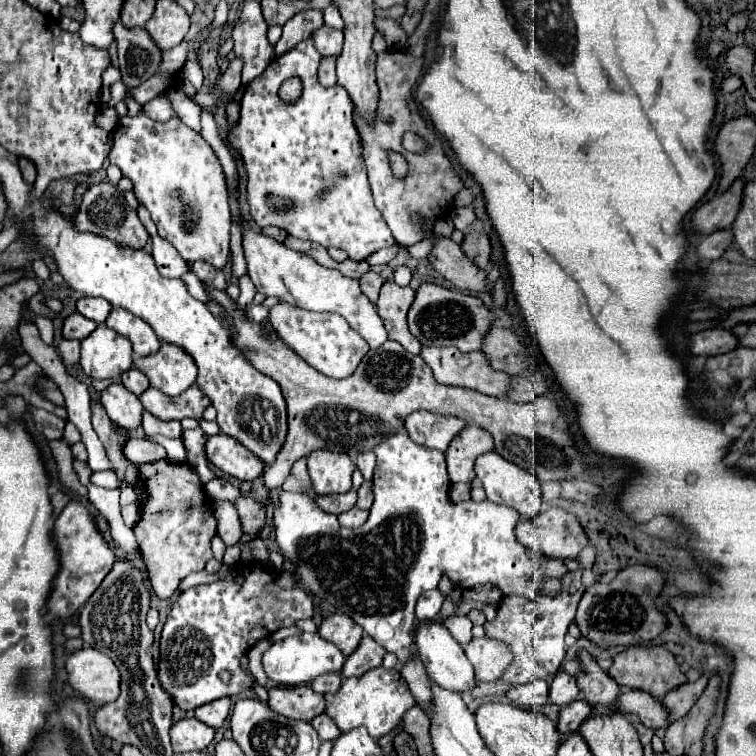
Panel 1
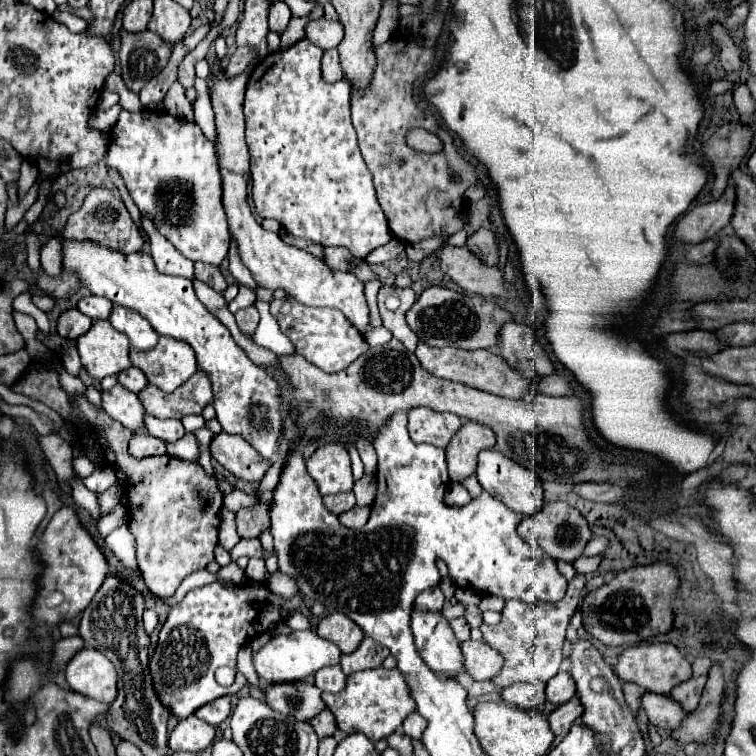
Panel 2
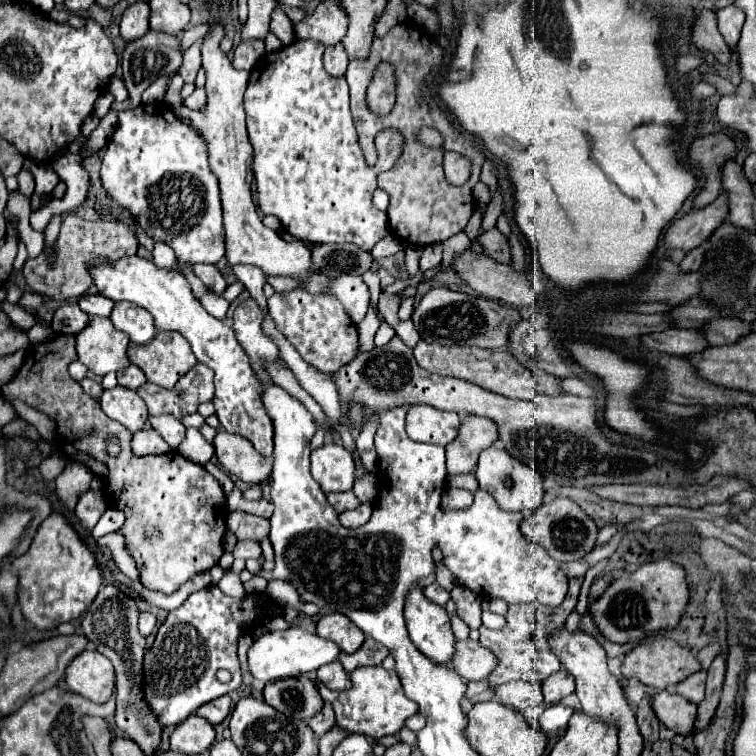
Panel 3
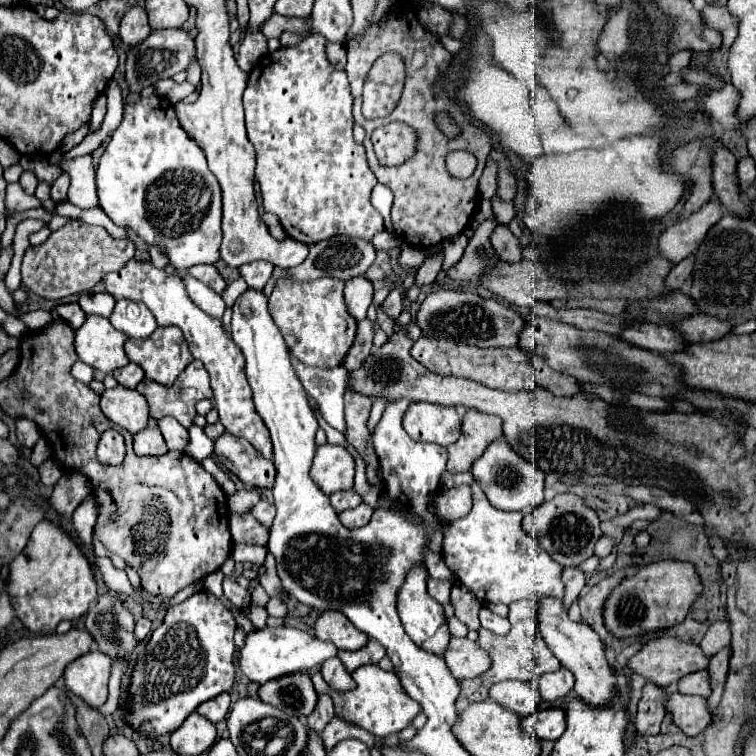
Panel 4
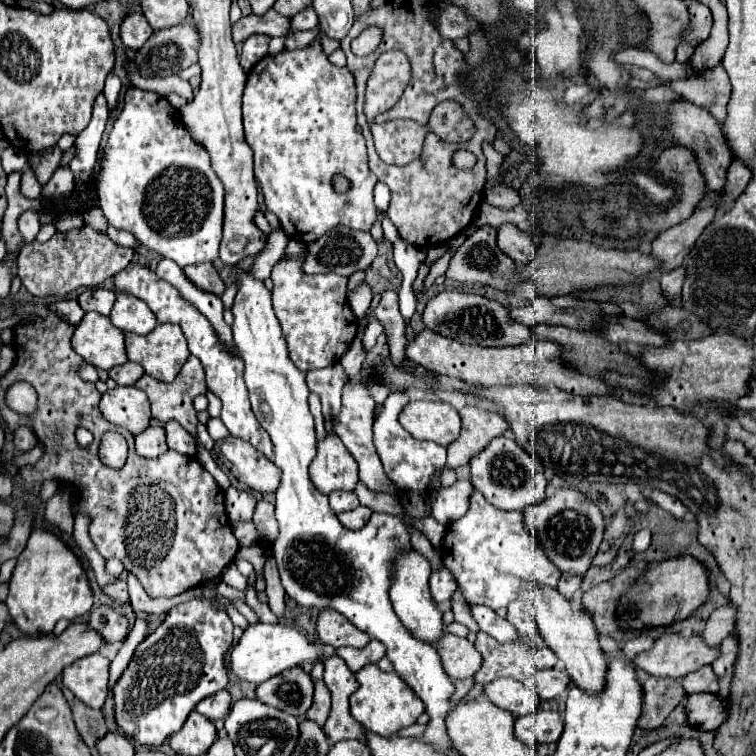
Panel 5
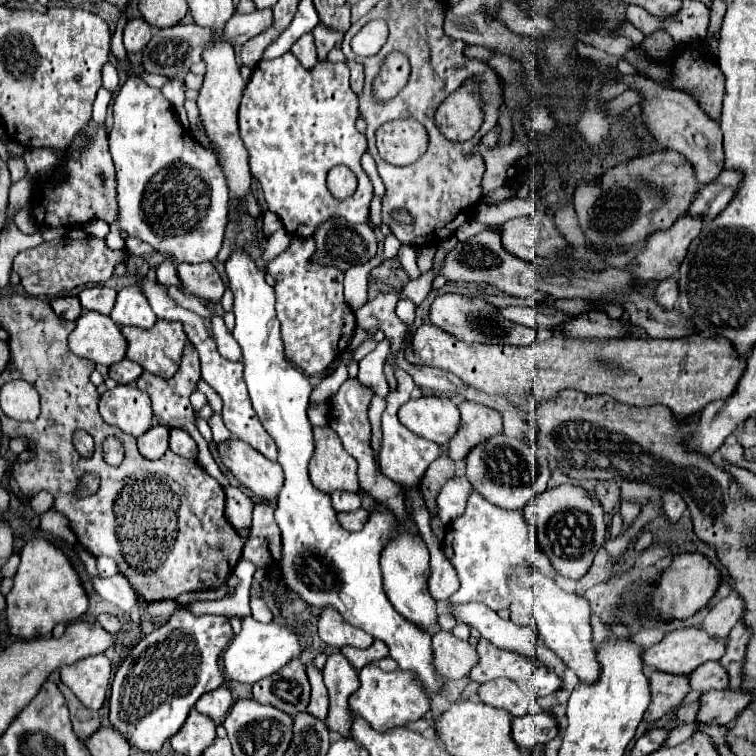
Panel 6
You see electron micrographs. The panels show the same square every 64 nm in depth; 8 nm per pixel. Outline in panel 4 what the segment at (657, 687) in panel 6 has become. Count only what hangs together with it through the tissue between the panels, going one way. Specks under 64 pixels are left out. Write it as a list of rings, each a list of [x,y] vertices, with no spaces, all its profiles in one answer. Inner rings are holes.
[[[646,682],[642,690],[642,700],[638,702],[638,714],[636,714],[636,730],[646,736],[656,736],[660,732],[660,724],[666,716],[664,712],[664,698],[668,692],[652,682]]]

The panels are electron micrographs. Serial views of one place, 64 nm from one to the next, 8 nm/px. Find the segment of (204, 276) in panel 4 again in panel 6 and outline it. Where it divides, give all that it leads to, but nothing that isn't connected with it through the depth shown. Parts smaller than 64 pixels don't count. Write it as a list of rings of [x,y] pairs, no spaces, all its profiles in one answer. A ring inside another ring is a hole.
[[[210,262],[178,264],[178,276],[188,294],[200,300],[220,302],[226,286]]]

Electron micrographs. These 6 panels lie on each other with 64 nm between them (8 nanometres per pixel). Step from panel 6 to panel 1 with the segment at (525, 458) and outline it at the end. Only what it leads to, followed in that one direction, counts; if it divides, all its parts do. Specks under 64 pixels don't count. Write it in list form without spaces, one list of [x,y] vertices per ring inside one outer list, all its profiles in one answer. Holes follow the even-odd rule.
[[[488,452],[482,454],[476,460],[476,478],[482,482],[482,488],[486,490],[486,498],[492,500],[494,504],[504,504],[508,508],[514,508],[522,520],[532,518],[540,512],[542,506],[542,492],[540,492],[540,482],[536,480],[536,476],[524,468],[518,468],[516,464],[504,460],[500,454],[496,452]]]

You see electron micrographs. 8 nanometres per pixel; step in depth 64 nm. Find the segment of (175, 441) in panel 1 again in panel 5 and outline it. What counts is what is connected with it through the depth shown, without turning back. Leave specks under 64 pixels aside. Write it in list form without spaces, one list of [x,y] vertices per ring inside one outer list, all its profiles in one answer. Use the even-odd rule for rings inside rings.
[[[198,424],[196,442],[198,442],[198,448],[206,448],[206,450],[212,450],[212,446],[214,446],[214,440],[210,438],[210,434],[208,434],[208,430],[206,430],[204,424]]]

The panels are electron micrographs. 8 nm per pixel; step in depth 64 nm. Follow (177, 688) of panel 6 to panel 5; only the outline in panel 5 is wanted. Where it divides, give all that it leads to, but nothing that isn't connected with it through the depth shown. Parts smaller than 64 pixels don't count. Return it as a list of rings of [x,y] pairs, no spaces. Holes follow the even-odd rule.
[[[194,598],[174,606],[166,614],[166,620],[150,636],[146,636],[144,642],[140,642],[128,670],[114,686],[116,724],[122,728],[122,732],[140,744],[160,746],[168,736],[178,732],[200,700],[224,690],[228,686],[228,652],[232,650],[232,630],[234,624],[230,616],[224,610],[216,610],[212,600]]]

